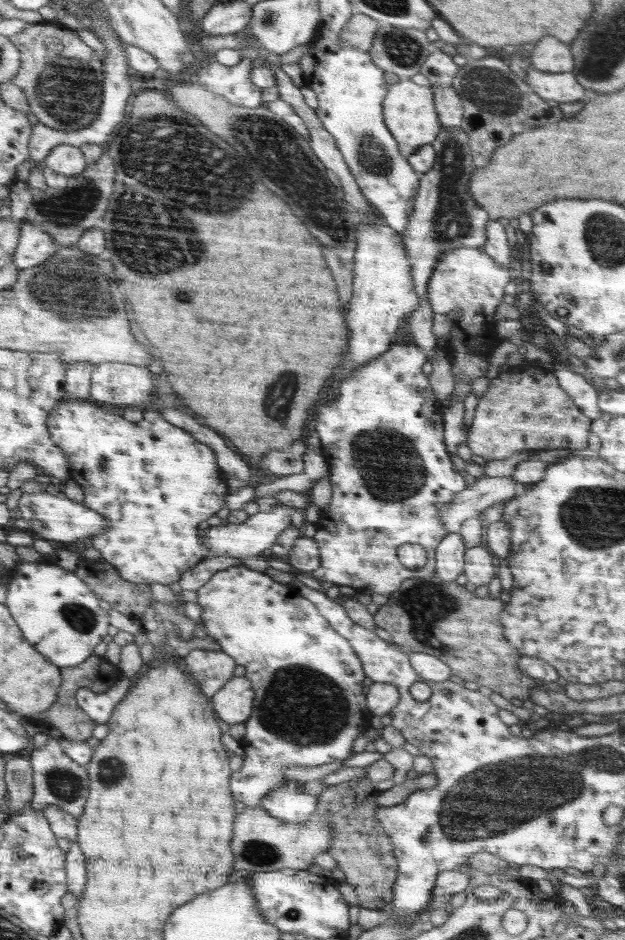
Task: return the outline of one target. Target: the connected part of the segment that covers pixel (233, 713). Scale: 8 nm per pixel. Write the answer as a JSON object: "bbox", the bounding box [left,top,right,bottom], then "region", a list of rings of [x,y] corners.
{"bbox":[211,676,255,724],"region":[[[245,676],[232,677],[211,698],[215,714],[226,724],[246,722],[252,713],[255,692],[252,683]]]}

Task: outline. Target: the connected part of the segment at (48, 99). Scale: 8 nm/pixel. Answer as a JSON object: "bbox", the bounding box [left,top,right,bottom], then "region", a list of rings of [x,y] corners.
{"bbox":[9,22,102,133],"region":[[[36,22],[9,37],[22,53],[22,66],[12,80],[23,89],[31,105],[31,113],[38,118],[40,124],[47,128],[68,133],[82,130],[95,122],[99,116],[102,102],[102,64],[96,58],[94,50],[86,45],[78,34],[63,26],[60,22]]]}

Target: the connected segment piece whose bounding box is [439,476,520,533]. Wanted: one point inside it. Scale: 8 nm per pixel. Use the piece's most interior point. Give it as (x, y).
(472, 502)

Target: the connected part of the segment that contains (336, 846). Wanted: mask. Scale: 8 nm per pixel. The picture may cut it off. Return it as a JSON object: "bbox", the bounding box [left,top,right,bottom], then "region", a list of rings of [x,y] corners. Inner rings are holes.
{"bbox":[314,779,397,910],"region":[[[370,779],[348,780],[330,785],[316,798],[317,808],[314,816],[333,830],[333,842],[327,851],[337,862],[349,885],[354,886],[358,896],[359,908],[381,910],[393,900],[393,886],[397,880],[397,863],[392,855],[390,840],[375,818],[376,797],[381,792],[373,786]]]}

